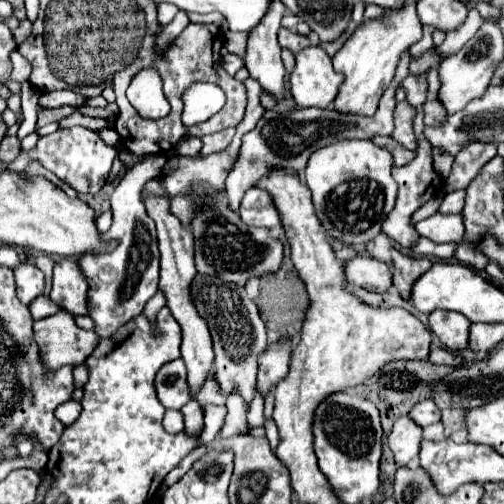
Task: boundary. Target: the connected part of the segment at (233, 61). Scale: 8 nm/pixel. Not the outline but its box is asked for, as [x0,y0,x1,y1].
[224,53,244,75]

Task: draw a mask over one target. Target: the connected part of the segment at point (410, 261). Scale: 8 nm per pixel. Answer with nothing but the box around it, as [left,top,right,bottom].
[392,249,432,301]

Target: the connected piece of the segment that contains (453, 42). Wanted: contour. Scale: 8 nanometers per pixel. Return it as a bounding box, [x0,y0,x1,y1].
[434,9,499,61]

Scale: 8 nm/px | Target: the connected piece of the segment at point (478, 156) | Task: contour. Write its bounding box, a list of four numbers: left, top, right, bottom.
[446,143,496,191]

